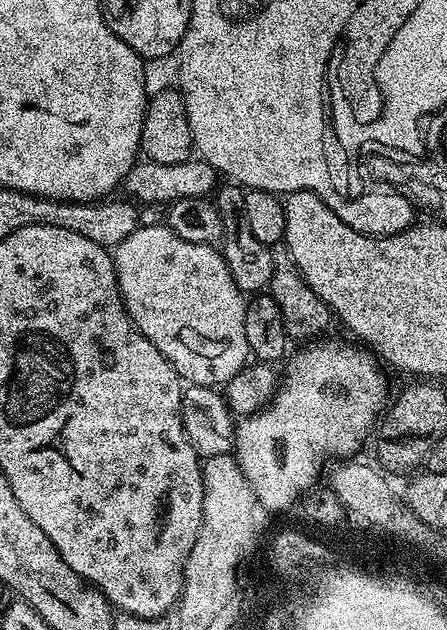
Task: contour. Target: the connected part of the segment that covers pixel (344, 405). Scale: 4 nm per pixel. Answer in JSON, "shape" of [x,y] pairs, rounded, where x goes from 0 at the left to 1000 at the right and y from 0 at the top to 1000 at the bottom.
{"shape":[[[727,540],[694,541],[691,556],[655,556],[644,563],[647,576],[638,581],[638,594],[633,587],[626,595],[609,635],[573,656],[541,662],[526,676],[530,735],[557,763],[573,795],[602,810],[662,805],[669,792],[711,770],[709,757],[718,744],[720,752],[729,744],[727,725],[734,721],[745,730],[772,730],[796,722],[790,719],[814,705],[826,681],[830,689],[846,675],[875,632],[870,606],[859,594],[864,589],[830,554],[790,540],[763,544],[718,541]]]}

